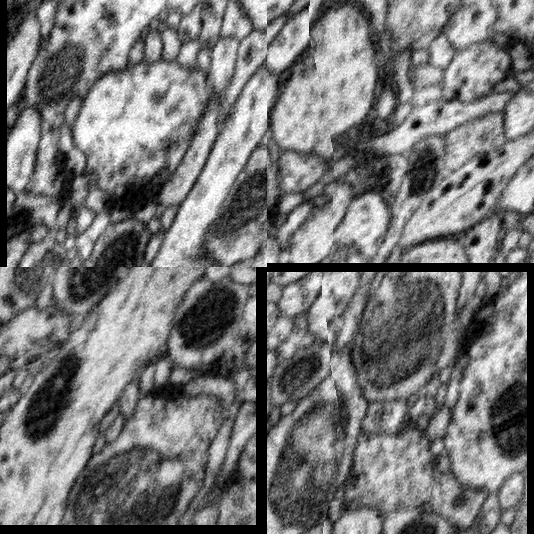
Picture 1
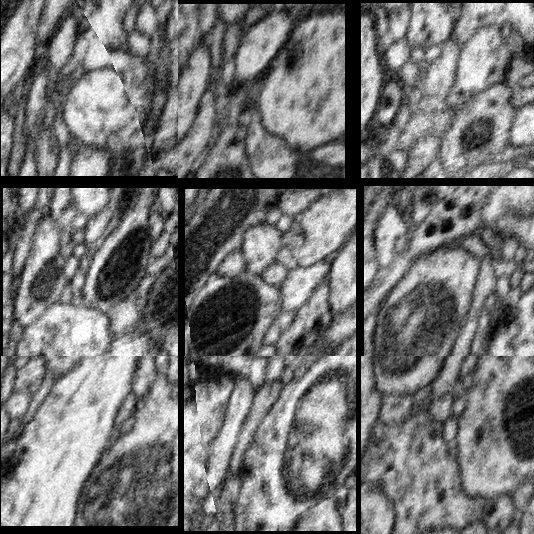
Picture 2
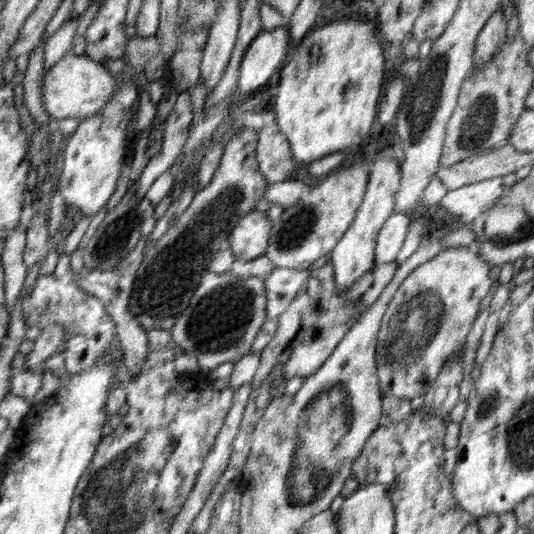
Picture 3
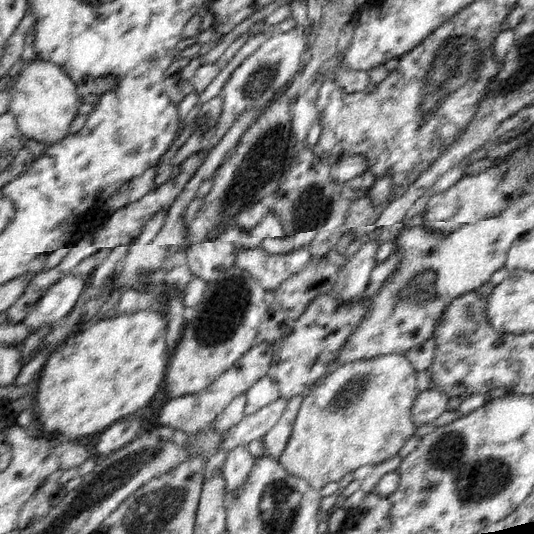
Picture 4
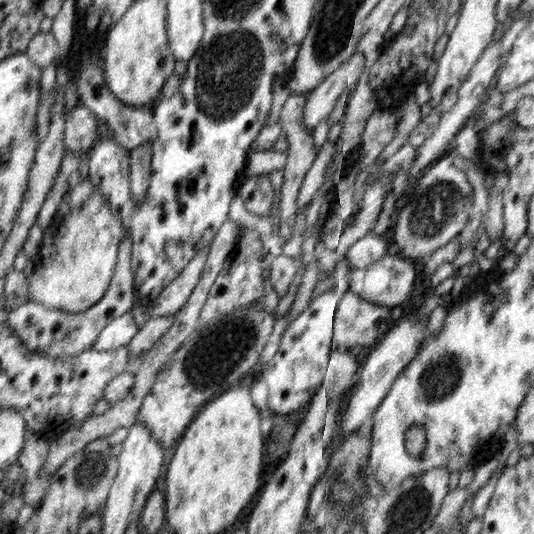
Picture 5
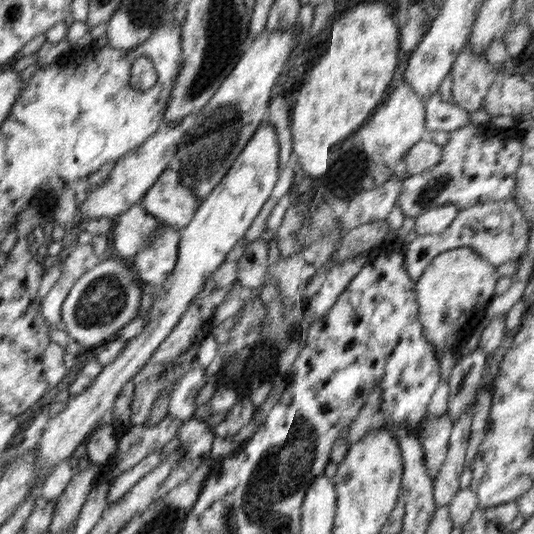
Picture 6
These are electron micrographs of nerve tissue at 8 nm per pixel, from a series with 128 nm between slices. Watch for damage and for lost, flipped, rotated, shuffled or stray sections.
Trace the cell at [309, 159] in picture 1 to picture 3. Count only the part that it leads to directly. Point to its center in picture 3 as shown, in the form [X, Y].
[275, 162]

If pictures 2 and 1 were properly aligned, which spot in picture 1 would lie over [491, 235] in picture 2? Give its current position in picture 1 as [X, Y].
[486, 225]

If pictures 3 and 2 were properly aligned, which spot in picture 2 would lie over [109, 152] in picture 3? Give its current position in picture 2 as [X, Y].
[113, 159]

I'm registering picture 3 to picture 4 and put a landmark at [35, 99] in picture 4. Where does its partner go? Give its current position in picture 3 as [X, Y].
[45, 76]

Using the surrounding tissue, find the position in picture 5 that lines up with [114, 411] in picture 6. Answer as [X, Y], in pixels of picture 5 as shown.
[401, 105]

